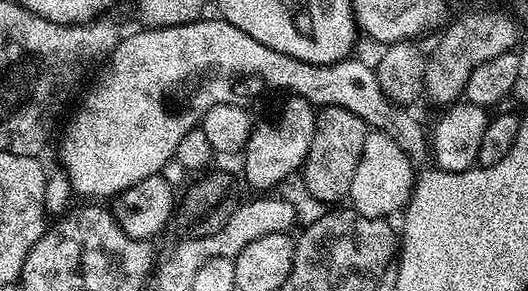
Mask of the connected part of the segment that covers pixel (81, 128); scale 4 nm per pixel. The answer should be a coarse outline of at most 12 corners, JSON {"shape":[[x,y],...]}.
{"shape":[[223,18],[121,38],[64,131],[77,196],[159,175],[217,105],[338,106],[415,160],[426,131],[357,57]]}

